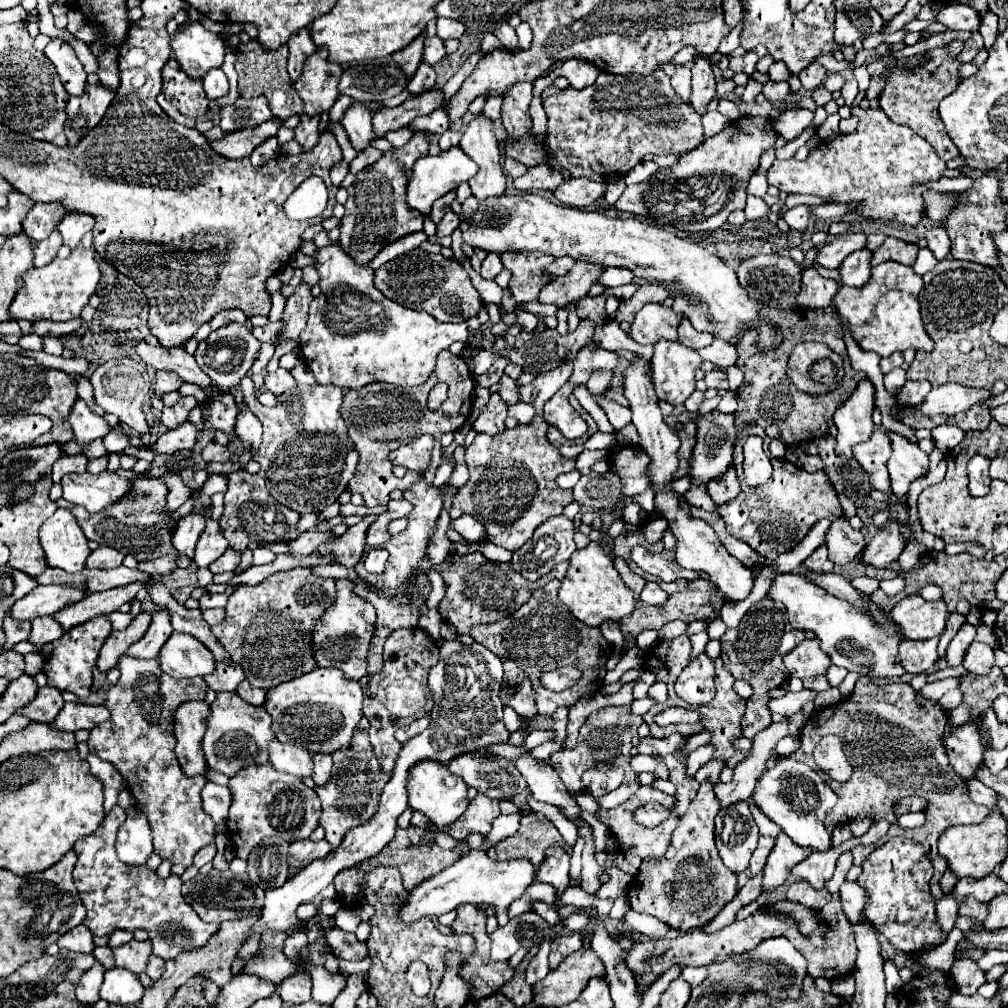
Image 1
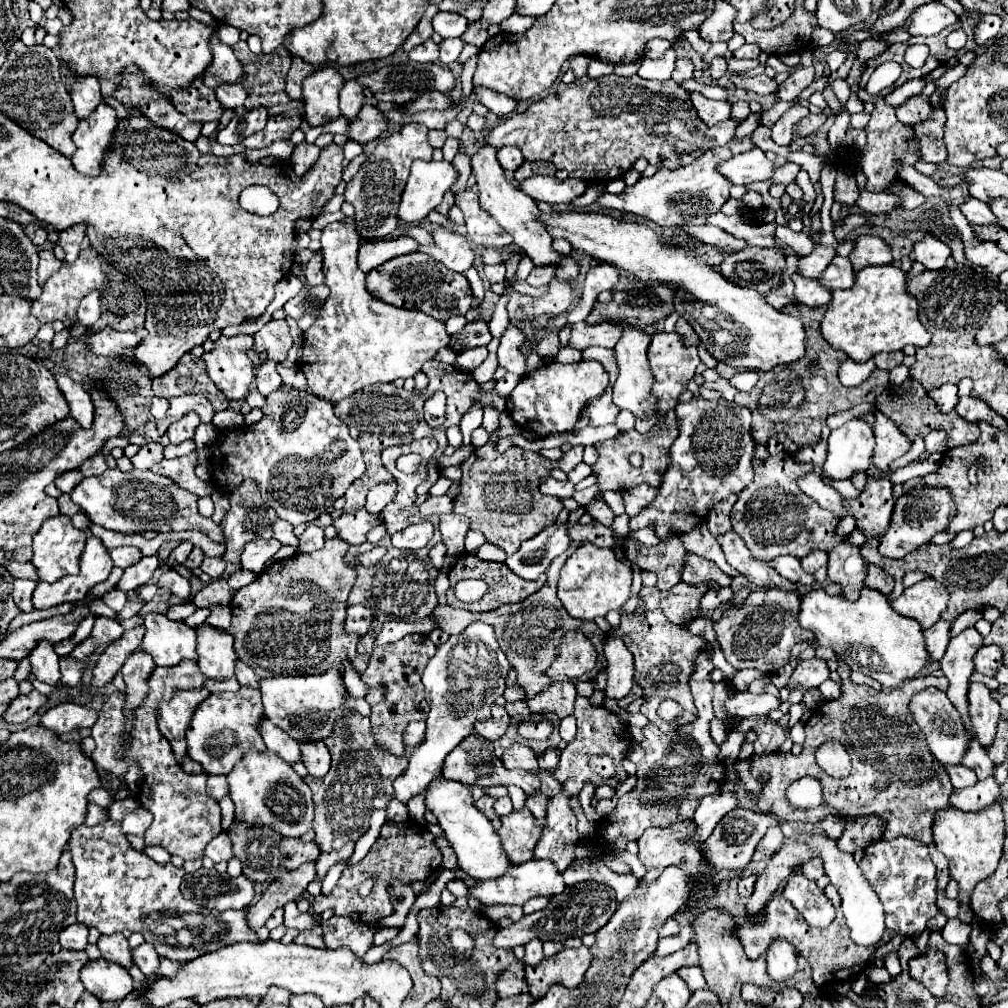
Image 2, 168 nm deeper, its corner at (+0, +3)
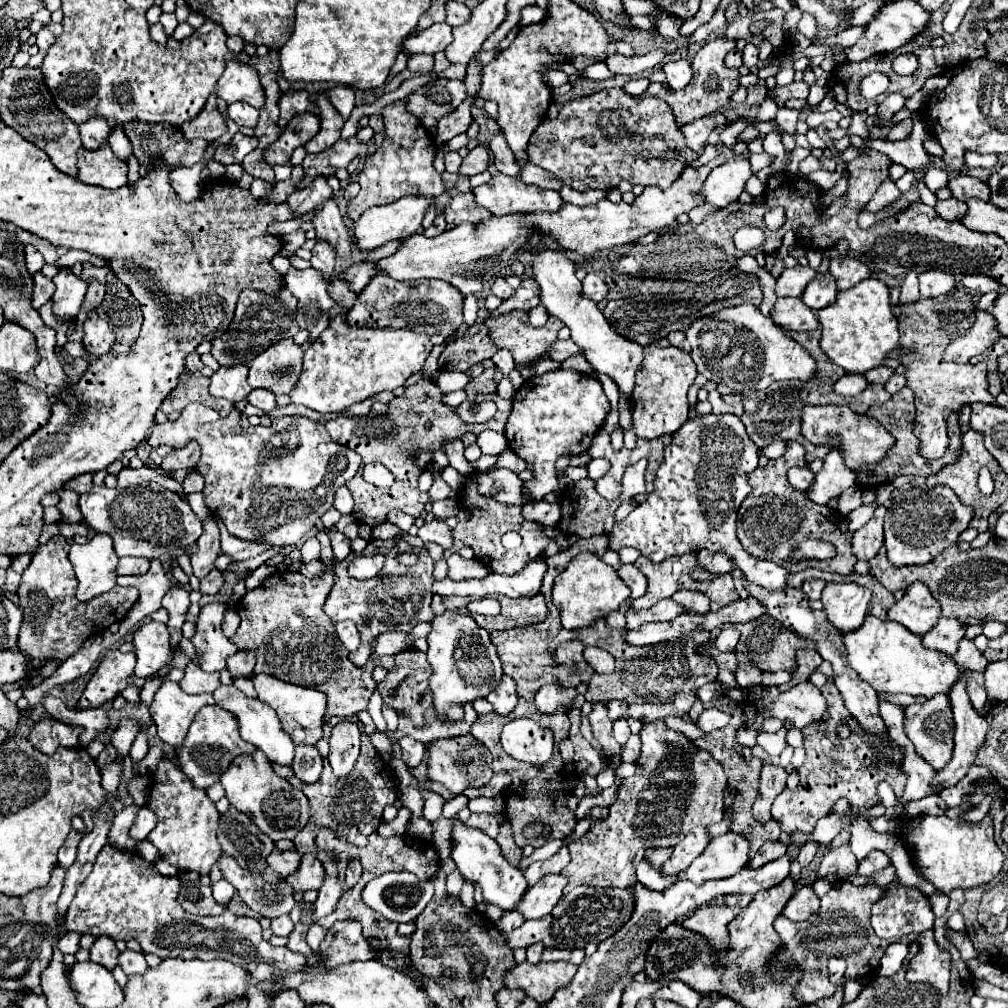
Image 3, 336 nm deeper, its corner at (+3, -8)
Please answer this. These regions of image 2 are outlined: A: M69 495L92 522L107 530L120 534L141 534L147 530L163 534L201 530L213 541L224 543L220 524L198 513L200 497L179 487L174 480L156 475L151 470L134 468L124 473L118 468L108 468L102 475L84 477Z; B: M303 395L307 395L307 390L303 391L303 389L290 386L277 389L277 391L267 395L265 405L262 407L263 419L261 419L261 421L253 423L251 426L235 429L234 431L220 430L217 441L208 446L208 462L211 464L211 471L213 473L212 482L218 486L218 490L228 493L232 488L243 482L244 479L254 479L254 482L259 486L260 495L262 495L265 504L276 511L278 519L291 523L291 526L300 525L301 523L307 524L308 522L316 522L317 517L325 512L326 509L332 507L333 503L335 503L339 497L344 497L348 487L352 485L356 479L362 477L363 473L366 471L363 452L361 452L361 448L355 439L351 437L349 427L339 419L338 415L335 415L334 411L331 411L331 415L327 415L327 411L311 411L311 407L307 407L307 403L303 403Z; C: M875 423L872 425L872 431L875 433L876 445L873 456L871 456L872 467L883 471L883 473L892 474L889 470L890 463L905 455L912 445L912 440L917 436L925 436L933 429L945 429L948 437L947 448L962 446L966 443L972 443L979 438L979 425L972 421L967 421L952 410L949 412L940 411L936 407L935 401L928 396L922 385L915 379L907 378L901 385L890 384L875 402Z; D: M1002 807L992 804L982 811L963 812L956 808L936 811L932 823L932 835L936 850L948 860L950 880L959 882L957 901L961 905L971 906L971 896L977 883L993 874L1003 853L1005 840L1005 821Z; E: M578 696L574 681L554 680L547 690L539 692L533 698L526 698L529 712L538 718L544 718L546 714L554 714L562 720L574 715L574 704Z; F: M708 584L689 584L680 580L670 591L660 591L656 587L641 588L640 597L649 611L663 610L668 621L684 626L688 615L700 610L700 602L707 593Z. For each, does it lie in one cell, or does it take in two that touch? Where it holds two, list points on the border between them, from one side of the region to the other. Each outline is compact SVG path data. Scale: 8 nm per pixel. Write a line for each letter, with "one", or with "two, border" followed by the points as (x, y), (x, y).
A: one
B: one
C: two, border (875, 409), (880, 410), (886, 415), (911, 440)
D: one
E: one
F: one

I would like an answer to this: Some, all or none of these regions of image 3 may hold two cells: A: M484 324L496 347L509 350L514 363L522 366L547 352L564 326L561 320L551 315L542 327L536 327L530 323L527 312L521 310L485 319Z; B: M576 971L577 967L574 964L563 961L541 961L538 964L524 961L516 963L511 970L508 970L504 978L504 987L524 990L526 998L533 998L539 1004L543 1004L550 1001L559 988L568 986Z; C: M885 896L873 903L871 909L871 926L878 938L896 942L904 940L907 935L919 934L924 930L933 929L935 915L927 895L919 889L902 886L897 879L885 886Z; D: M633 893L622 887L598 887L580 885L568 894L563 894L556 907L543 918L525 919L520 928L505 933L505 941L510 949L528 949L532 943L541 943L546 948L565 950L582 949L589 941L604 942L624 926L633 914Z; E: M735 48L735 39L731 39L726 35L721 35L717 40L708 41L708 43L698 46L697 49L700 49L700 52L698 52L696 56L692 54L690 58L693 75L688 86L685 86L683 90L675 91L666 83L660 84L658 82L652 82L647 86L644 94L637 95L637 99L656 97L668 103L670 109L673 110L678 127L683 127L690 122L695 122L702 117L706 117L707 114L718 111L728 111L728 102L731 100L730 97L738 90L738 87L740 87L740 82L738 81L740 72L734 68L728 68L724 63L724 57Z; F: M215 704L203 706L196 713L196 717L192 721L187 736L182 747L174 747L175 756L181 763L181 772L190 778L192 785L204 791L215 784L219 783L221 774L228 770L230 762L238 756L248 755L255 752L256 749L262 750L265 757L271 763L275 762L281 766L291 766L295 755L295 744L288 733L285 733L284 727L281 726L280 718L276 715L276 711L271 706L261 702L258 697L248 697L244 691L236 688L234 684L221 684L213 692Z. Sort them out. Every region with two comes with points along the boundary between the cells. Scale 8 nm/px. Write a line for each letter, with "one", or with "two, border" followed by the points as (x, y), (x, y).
A: one
B: one
C: one
D: one
E: one
F: two, border (215, 704), (225, 709), (237, 721), (239, 735), (257, 748)

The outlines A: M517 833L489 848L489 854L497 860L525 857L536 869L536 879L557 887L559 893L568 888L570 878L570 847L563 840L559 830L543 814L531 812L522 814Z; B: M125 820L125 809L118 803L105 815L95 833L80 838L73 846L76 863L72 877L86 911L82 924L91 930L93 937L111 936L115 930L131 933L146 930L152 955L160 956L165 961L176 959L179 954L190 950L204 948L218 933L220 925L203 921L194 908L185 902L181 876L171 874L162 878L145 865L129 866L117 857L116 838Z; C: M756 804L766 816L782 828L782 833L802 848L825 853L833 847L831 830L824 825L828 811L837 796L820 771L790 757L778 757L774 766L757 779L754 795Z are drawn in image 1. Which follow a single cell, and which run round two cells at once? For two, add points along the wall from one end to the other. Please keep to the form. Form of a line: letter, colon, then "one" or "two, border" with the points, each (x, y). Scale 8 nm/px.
A: two, border (568, 851), (559, 845), (549, 847), (544, 852), (542, 862), (537, 871)
B: one
C: one

